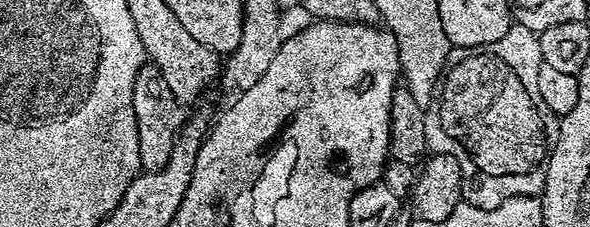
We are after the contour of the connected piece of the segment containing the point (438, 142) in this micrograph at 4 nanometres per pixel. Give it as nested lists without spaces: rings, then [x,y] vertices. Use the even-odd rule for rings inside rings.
[[[510,25],[507,36],[495,44],[453,46],[435,84],[431,104],[424,107],[426,144],[435,154],[455,156],[461,169],[461,196],[468,205],[493,210],[512,198],[540,195],[545,188],[545,169],[561,131],[558,115],[547,108],[539,93],[541,67],[539,37],[527,28]]]

